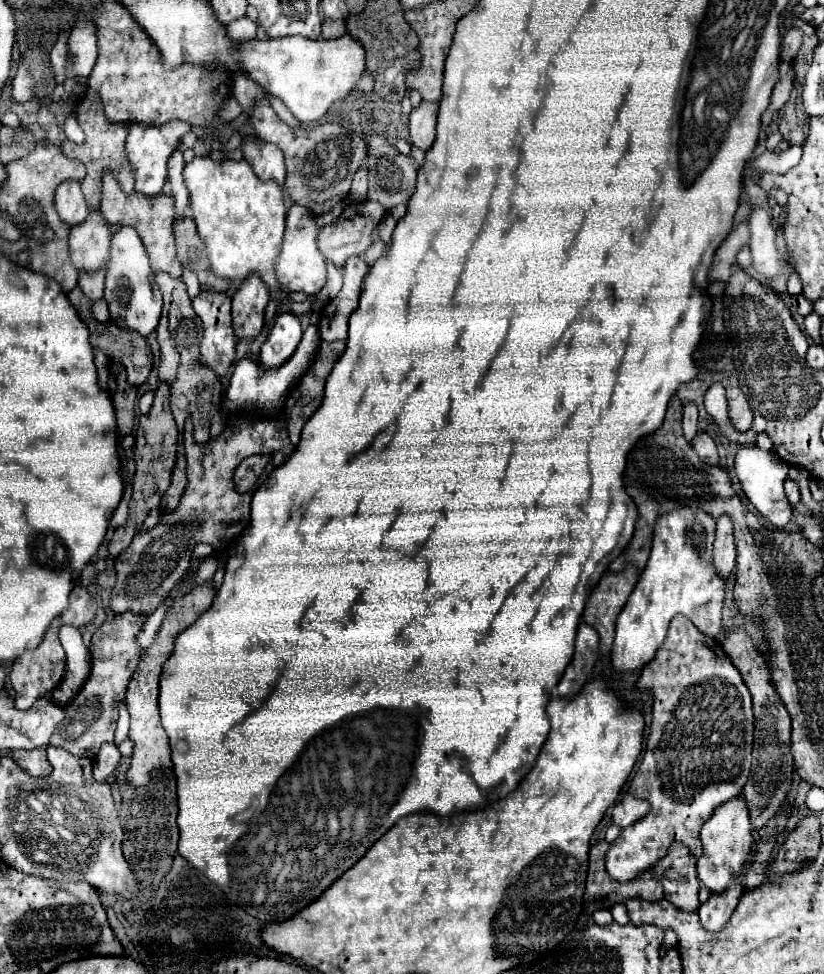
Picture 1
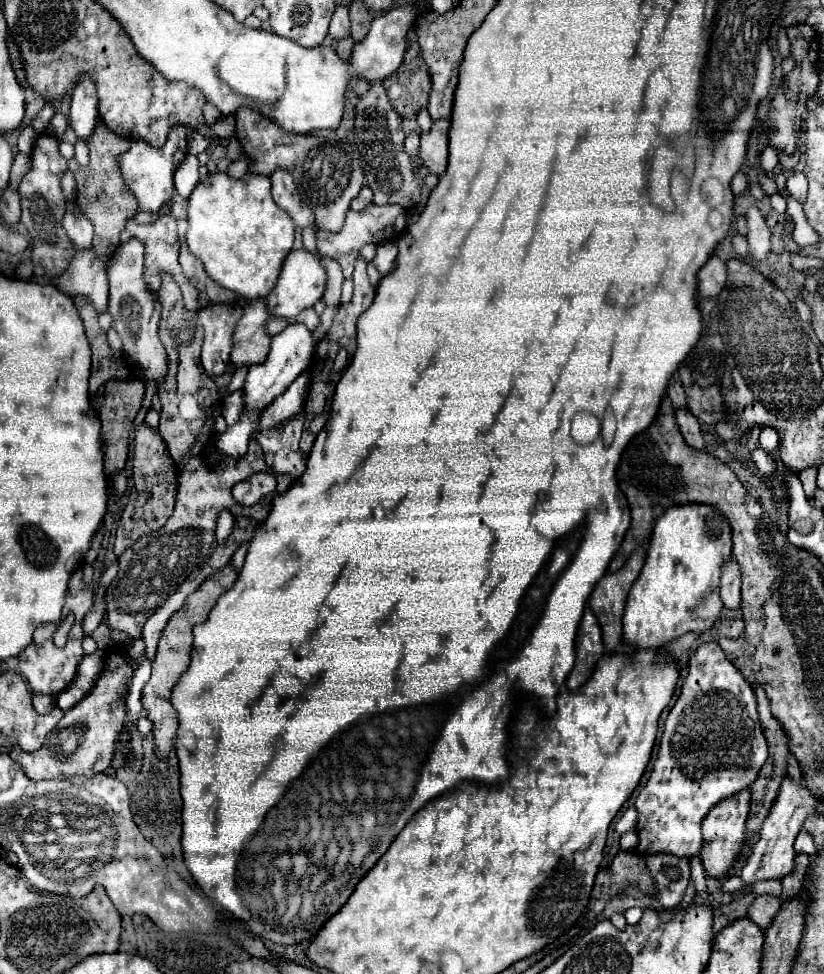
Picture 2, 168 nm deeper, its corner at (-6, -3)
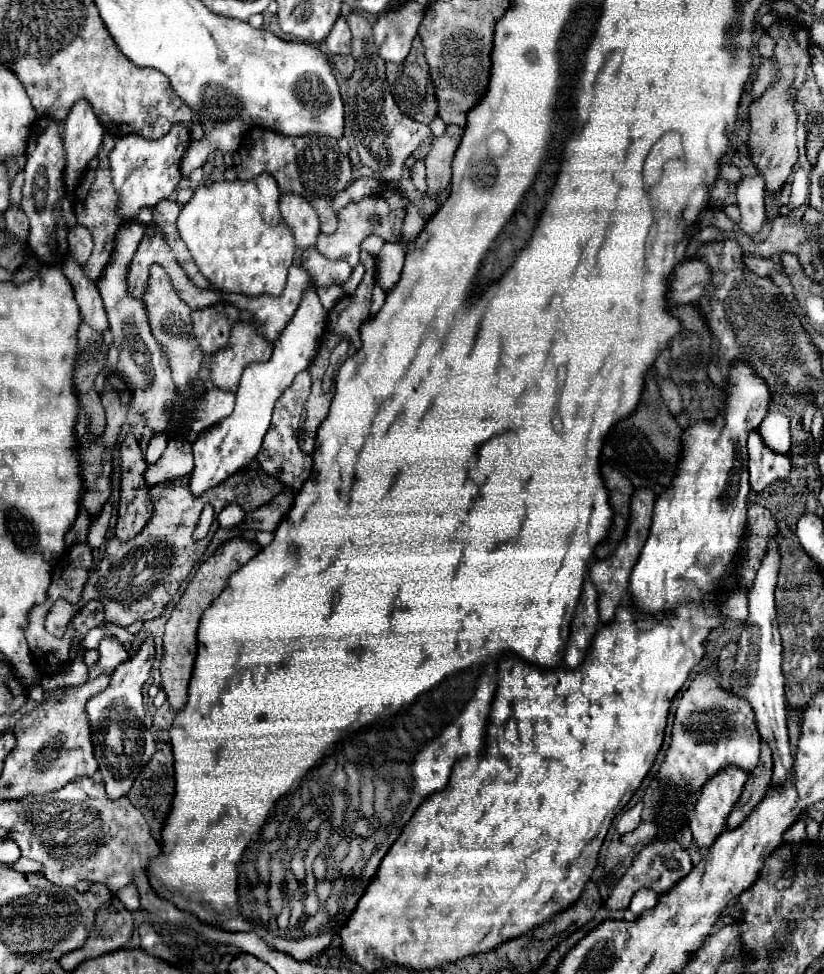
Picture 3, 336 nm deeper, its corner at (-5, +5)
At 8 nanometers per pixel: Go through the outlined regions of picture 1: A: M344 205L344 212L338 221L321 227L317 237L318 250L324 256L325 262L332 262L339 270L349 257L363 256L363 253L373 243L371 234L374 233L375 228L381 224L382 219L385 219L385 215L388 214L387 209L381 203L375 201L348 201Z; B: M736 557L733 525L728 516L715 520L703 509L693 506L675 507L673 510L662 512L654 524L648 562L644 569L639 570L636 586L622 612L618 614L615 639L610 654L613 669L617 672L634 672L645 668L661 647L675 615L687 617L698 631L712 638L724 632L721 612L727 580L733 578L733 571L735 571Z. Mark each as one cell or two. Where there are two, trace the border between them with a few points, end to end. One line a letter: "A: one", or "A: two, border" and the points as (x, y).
A: one
B: two, border (717, 520), (712, 543), (712, 563), (716, 573), (726, 580)

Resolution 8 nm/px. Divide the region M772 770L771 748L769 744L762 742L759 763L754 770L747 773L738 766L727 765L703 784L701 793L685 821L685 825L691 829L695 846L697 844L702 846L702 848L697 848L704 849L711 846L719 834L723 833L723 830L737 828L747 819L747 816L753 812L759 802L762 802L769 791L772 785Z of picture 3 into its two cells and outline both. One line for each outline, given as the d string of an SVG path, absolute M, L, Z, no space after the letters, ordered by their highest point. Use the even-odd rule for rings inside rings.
M762 742L759 763L754 770L748 773L748 780L745 782L739 801L735 803L734 809L727 816L726 829L737 828L759 805L759 802L762 802L772 785L772 770L771 748L769 744Z
M727 765L703 784L701 793L699 793L697 801L685 821L685 825L691 829L695 846L697 844L702 846L702 848L697 848L704 849L711 846L719 834L726 830L727 816L734 809L735 803L739 801L747 780L746 770L739 769L735 765Z

